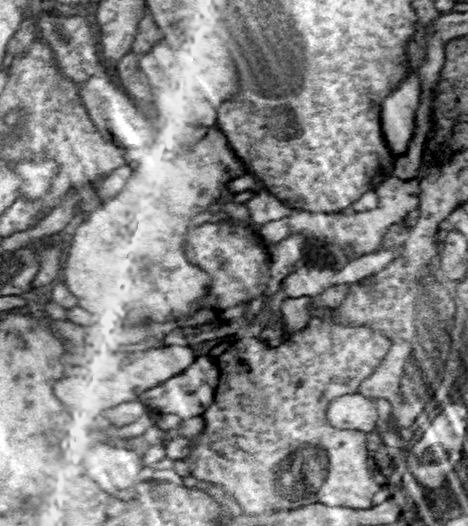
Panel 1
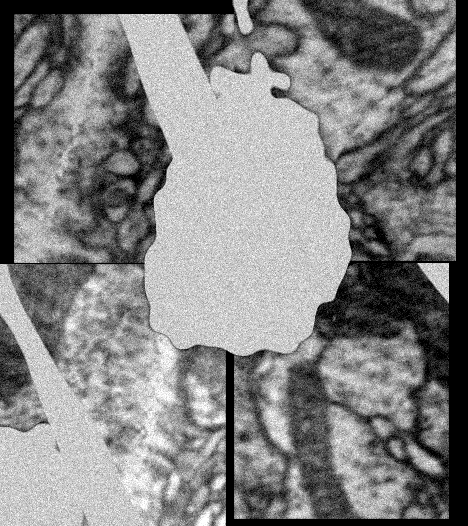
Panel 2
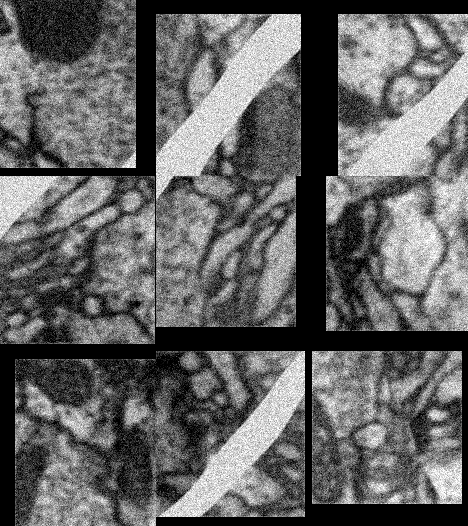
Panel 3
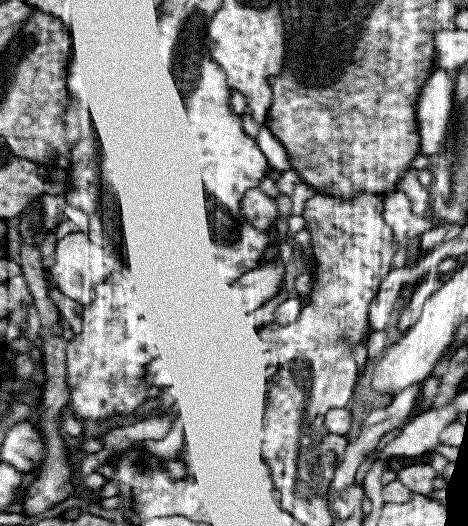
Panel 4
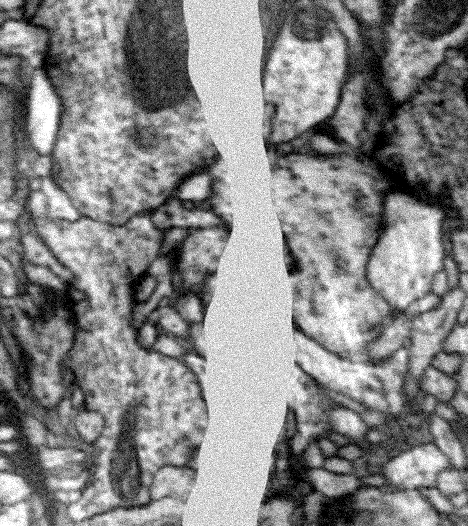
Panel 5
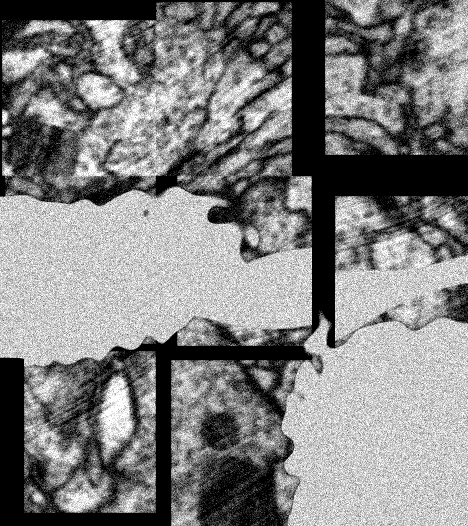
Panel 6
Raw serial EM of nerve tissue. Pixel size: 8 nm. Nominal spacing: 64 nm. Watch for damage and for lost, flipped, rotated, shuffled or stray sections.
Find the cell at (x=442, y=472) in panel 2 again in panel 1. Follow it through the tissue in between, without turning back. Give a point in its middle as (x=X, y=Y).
(x=247, y=183)

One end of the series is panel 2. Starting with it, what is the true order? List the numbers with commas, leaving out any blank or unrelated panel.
2, 4, 3, 5, 6, 1

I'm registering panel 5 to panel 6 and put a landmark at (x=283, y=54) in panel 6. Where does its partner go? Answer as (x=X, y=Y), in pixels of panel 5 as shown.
(x=358, y=429)

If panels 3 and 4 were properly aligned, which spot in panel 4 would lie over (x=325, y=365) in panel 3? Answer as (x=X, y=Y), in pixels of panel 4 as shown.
(x=324, y=336)

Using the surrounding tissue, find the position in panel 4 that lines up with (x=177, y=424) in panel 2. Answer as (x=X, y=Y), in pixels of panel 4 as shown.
(x=419, y=203)

